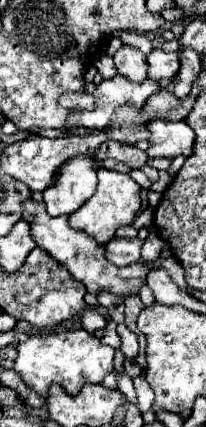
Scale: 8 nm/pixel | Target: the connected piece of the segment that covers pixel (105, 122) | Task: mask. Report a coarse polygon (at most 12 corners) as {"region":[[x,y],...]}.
{"region":[[121,74],[103,80],[89,114],[71,112],[65,128],[109,126],[121,106],[145,104],[161,90],[157,80],[127,82]]}

